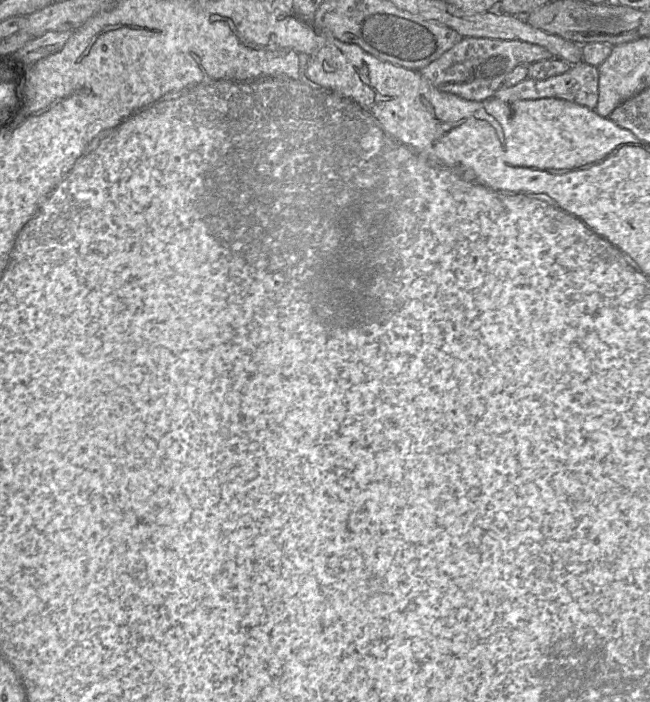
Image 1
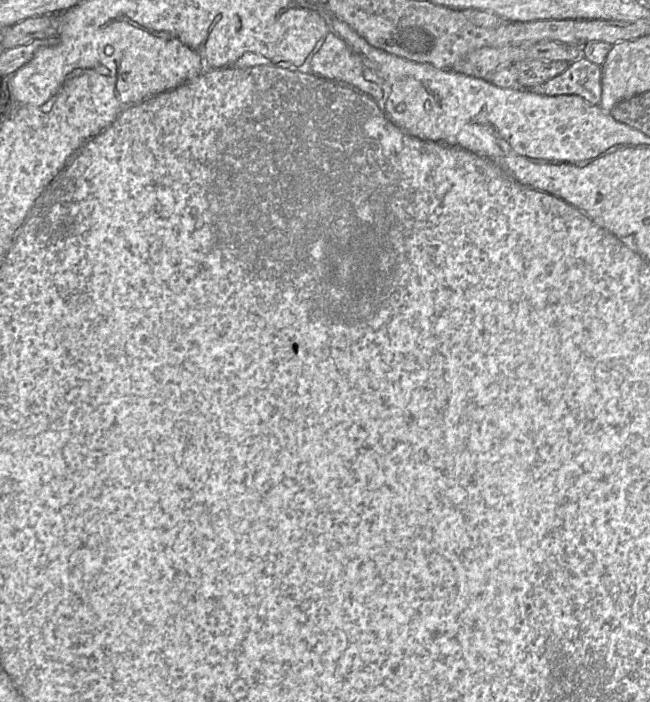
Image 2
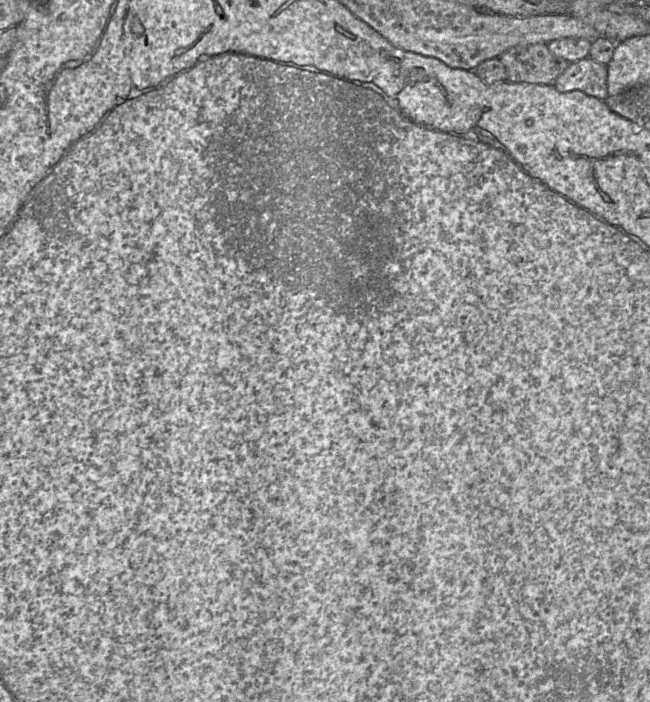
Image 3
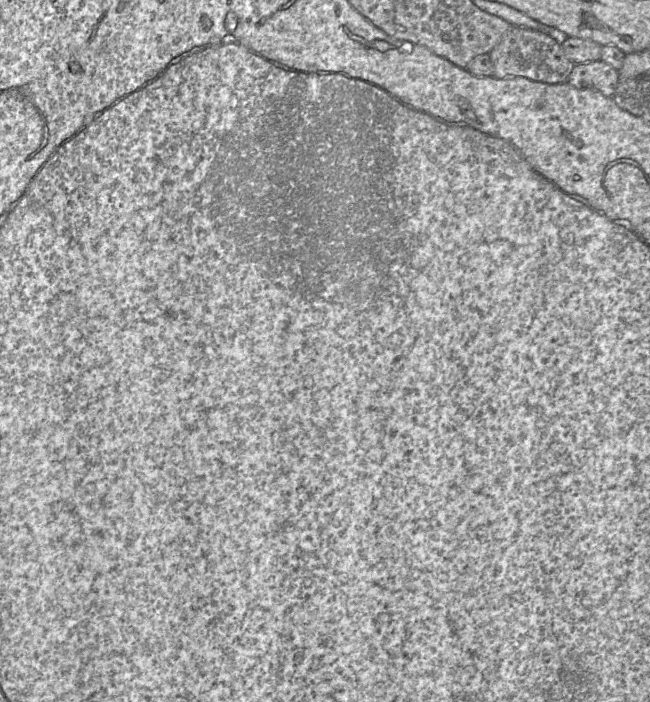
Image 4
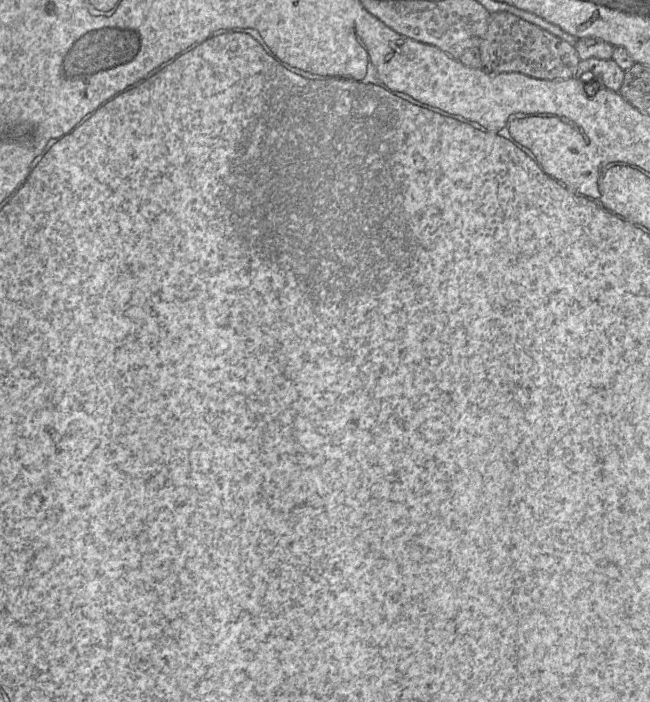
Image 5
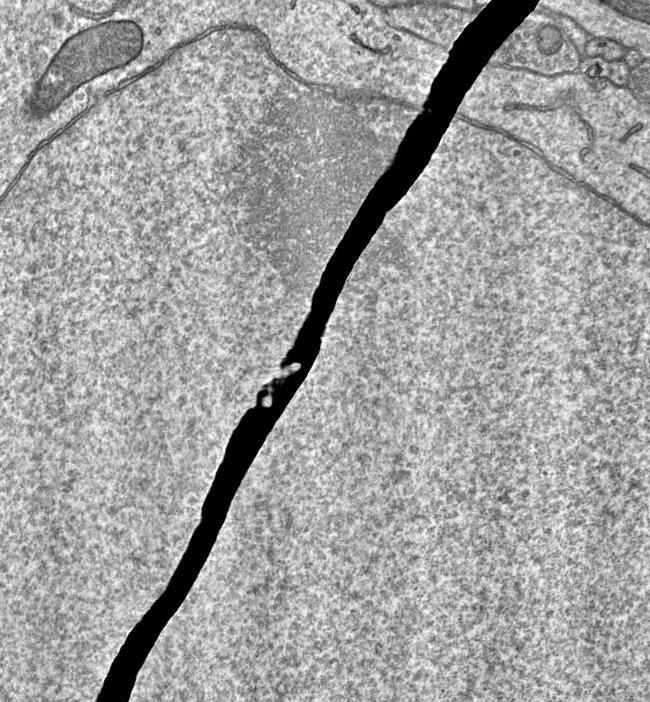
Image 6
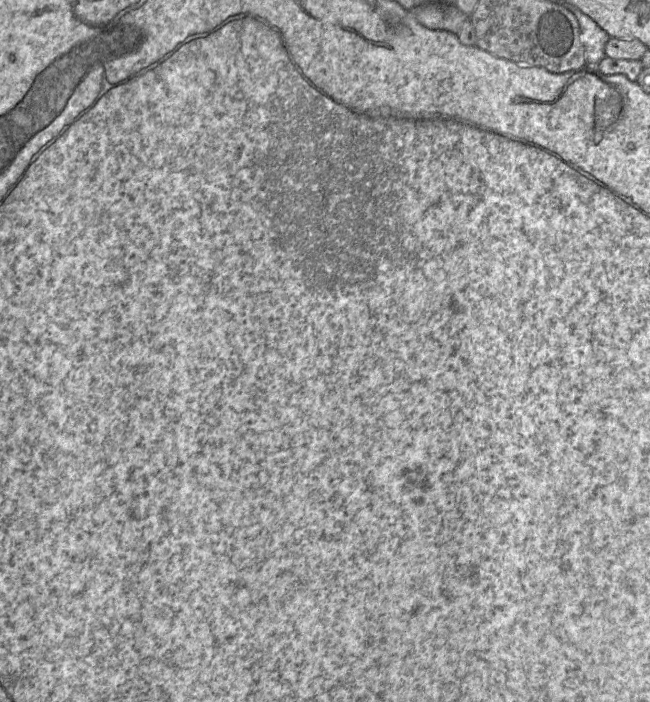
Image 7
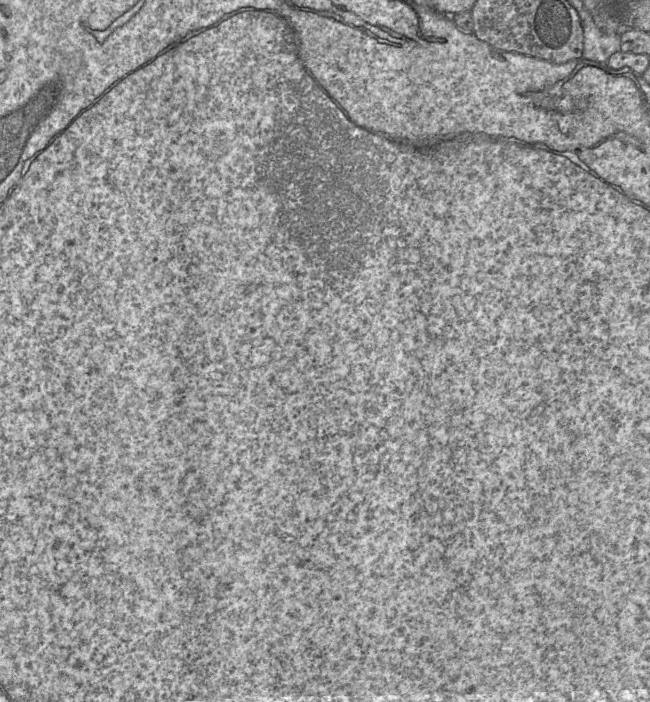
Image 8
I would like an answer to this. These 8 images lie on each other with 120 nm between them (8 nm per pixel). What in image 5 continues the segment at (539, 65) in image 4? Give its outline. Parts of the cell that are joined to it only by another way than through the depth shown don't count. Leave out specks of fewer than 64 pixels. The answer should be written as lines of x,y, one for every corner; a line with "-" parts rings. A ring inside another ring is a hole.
508,12
492,13
488,30
479,46
482,69
488,73
519,73
540,80
565,80
574,78
581,61
574,46
556,37
548,31
529,23

